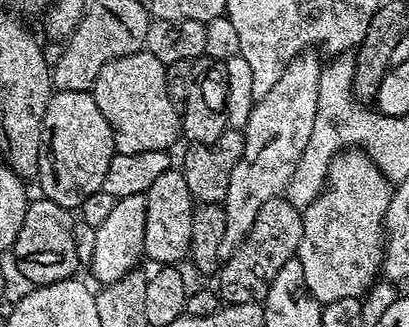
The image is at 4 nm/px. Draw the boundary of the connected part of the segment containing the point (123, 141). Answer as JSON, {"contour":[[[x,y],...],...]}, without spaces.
{"contour":[[[146,48],[109,60],[109,64],[97,72],[93,93],[101,116],[105,116],[109,128],[113,128],[118,153],[170,151],[171,145],[181,138],[181,114],[173,100],[169,100],[167,67]]]}

